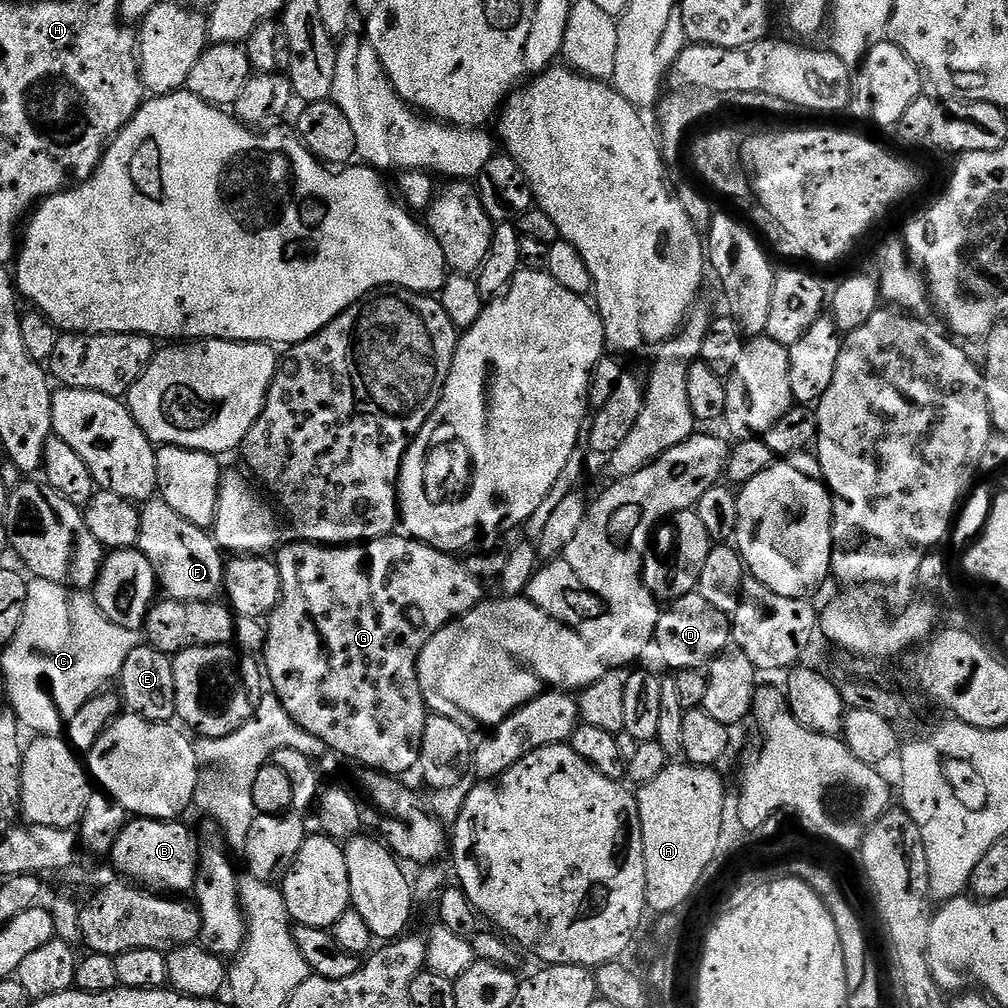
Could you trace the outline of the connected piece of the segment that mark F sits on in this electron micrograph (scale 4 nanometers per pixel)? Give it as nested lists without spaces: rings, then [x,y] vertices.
[[[153,498],[140,508],[140,542],[138,550],[154,566],[159,591],[167,599],[186,602],[212,602],[221,595],[224,586],[225,557],[215,539],[205,529],[194,526],[194,522],[186,522],[171,506],[159,498]]]

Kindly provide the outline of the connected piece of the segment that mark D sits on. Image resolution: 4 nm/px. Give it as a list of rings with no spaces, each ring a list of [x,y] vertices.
[[[695,591],[671,601],[661,611],[654,637],[654,648],[660,651],[664,664],[671,670],[699,668],[712,663],[719,652],[729,647],[732,638],[732,622],[729,613],[714,610],[706,598]]]

